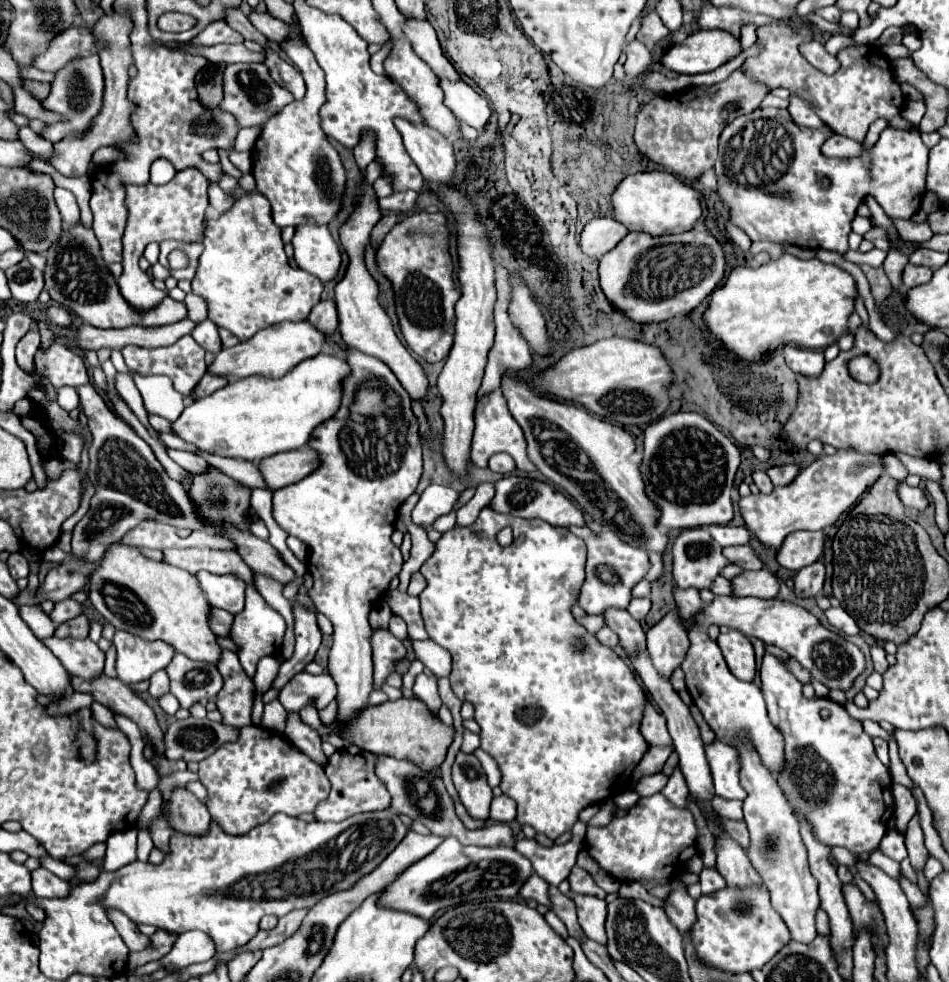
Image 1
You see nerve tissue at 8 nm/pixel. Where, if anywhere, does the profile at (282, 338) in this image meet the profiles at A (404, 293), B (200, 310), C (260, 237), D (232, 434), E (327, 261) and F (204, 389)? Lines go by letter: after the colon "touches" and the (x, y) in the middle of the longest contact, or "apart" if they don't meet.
A: apart
B: apart
C: touches (273, 325)
D: touches (277, 377)
E: apart
F: touches (221, 374)

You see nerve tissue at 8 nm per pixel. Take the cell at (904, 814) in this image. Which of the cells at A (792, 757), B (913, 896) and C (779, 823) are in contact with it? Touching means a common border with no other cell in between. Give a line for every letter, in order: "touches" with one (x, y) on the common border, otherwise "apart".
A: touches (892, 797)
B: apart
C: apart

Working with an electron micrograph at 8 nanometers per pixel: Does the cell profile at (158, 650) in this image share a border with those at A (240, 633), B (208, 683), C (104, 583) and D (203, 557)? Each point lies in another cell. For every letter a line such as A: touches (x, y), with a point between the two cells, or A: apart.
A: apart
B: touches (170, 661)
C: touches (148, 639)
D: apart

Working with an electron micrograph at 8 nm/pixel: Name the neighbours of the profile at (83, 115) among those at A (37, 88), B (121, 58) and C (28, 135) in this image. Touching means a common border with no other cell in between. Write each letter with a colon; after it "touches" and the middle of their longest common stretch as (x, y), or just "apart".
A: touches (49, 92)
B: touches (99, 109)
C: touches (46, 139)

